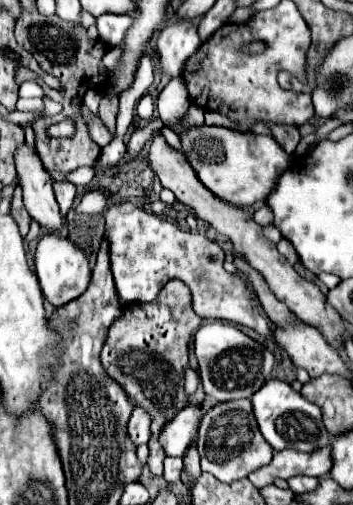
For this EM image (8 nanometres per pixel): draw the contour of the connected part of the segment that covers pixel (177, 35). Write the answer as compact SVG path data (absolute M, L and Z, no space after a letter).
M177 21L159 33L157 41L159 67L161 67L161 81L157 87L159 93L169 79L181 77L181 71L189 55L193 55L197 47L199 47L197 25L191 21Z

